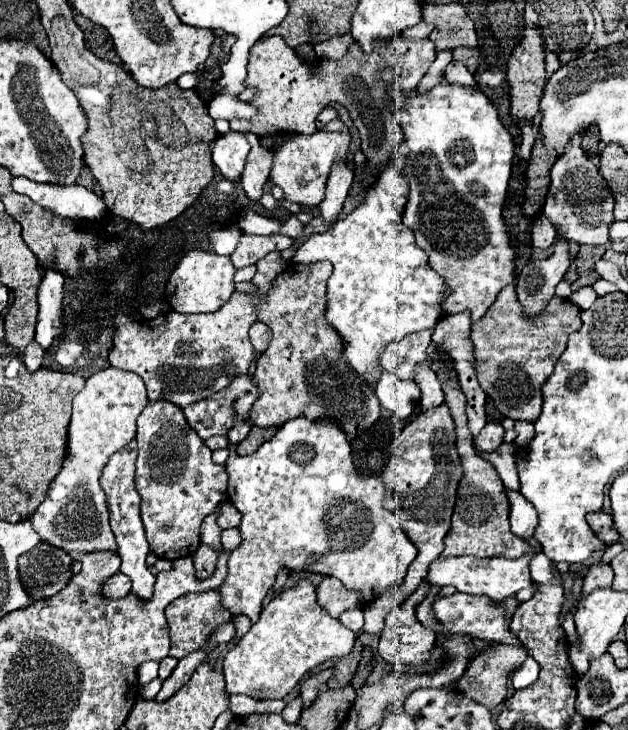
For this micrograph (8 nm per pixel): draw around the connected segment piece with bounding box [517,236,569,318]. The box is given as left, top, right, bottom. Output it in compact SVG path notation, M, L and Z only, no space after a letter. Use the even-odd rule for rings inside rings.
M559 236L555 252L545 260L529 262L517 278L517 298L525 312L537 316L549 300L555 296L555 286L563 280L569 268L569 244L565 236Z

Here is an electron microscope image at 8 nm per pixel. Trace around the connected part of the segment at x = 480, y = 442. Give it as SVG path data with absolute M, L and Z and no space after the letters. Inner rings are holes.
M489 422L481 432L479 436L475 436L475 448L481 450L481 452L493 452L499 448L499 444L503 442L503 426L501 424L495 424L495 422Z

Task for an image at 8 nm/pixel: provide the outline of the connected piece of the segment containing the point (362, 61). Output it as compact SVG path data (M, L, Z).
M267 36L251 46L245 78L245 88L255 90L255 96L249 100L249 104L257 108L257 114L251 120L231 120L231 130L251 132L259 138L277 130L313 134L317 130L317 114L327 106L327 98L335 98L349 110L349 116L359 130L361 150L367 158L367 168L361 180L365 180L367 188L373 182L373 170L385 166L391 160L397 144L403 138L403 132L393 118L393 110L385 104L387 82L381 80L381 70L387 66L401 68L403 74L399 84L403 88L413 88L427 74L435 56L437 52L431 40L409 40L405 36L397 36L387 46L375 46L371 54L365 54L359 44L351 44L339 62L319 60L317 64L305 64L281 36Z

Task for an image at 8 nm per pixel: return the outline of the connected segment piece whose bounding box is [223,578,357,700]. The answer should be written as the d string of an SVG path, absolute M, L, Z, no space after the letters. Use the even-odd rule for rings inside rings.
M309 578L277 594L267 608L263 608L259 622L237 642L225 656L223 674L229 694L245 694L255 700L285 698L299 680L315 666L331 658L347 656L353 648L355 634L337 618L329 616L317 604L315 586Z

